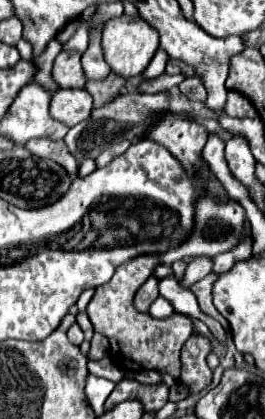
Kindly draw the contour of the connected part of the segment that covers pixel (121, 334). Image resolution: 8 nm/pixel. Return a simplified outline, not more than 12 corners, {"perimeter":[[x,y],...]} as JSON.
{"perimeter":[[126,262],[88,304],[94,330],[124,370],[180,378],[188,316],[164,320],[132,304],[160,264]]}

